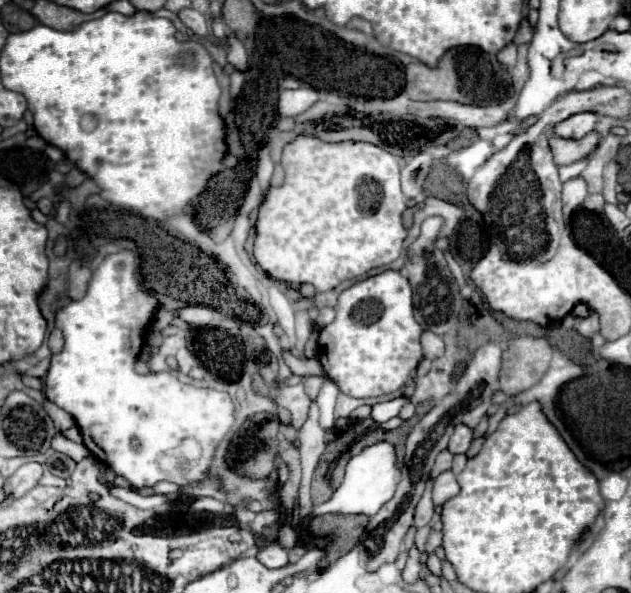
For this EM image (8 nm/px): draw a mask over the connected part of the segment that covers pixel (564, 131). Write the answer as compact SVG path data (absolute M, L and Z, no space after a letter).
M594 112L574 114L574 116L566 118L564 122L560 122L558 126L554 126L554 136L560 136L560 138L582 138L588 132L594 130L596 118L598 116Z

